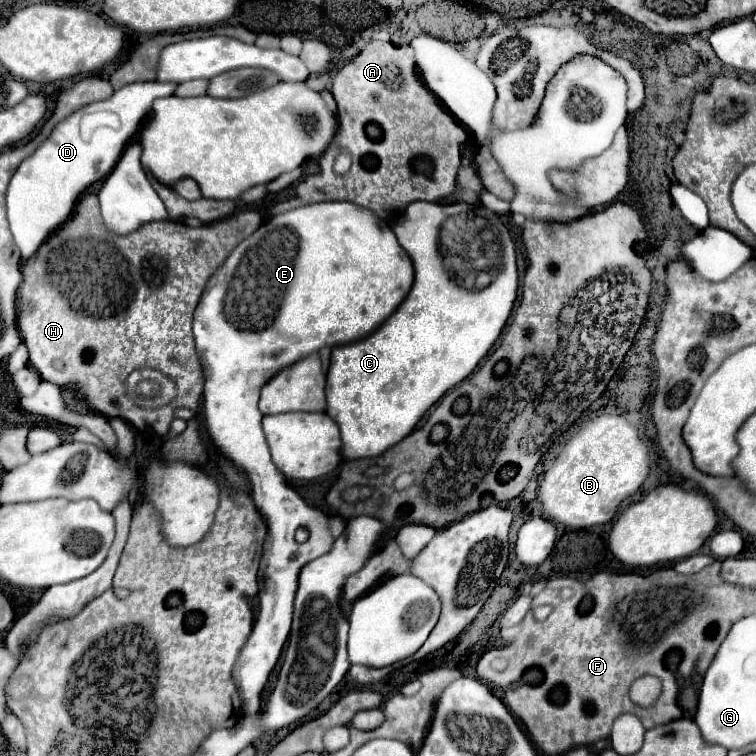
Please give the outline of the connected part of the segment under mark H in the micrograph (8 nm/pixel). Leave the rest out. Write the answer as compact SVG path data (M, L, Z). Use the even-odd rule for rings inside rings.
M90 193L82 197L74 215L40 245L36 255L32 255L22 269L24 281L18 287L20 309L16 325L22 339L26 339L30 363L36 367L42 379L56 383L58 387L72 387L80 391L82 397L106 417L120 417L136 431L154 429L158 435L168 435L172 413L178 407L196 411L204 389L202 365L198 361L192 335L192 313L198 305L198 299L210 275L226 261L232 249L252 235L260 225L262 215L258 211L242 209L222 221L202 227L188 227L180 221L168 219L152 221L142 225L136 233L120 237L104 231L96 195ZM144 379L156 381L160 391L174 391L176 399L170 399L172 403L162 409L136 407L126 395L126 387L128 391L134 391L134 387Z

